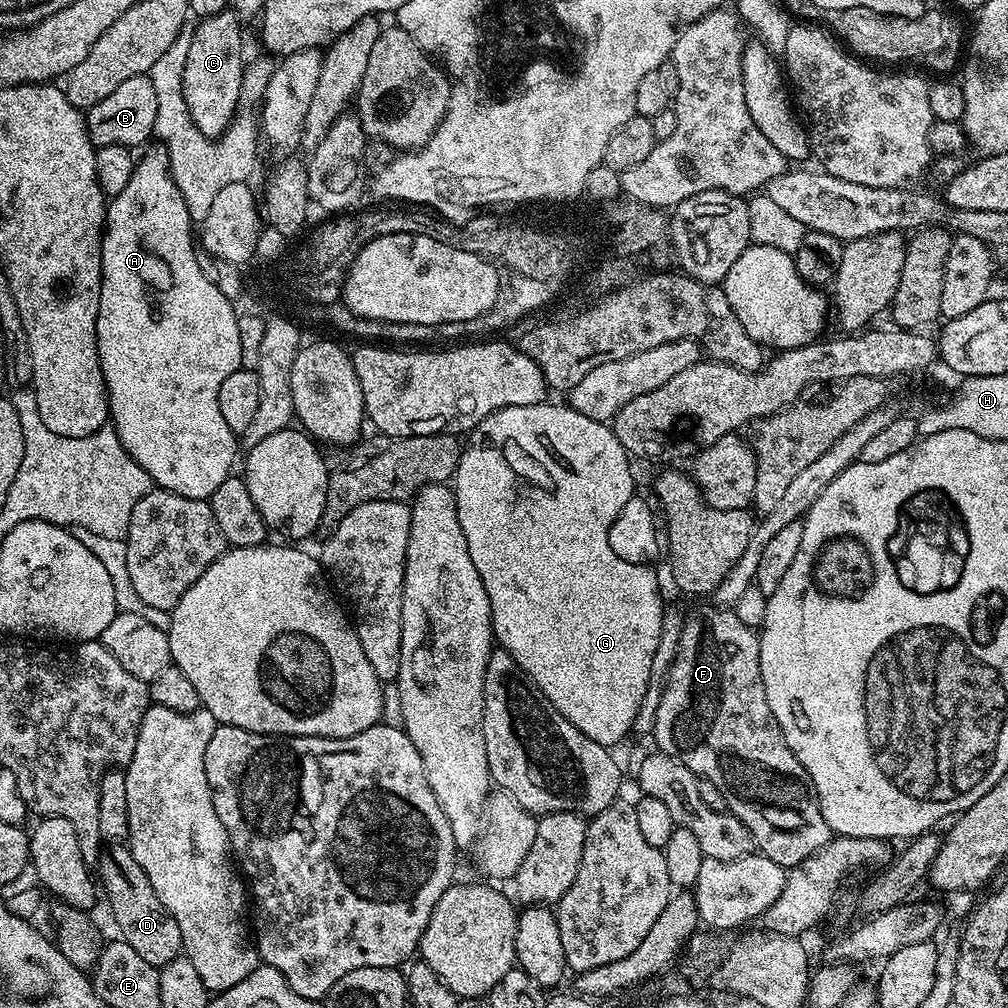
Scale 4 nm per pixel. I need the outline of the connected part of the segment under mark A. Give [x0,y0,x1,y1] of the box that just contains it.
[96,146,242,500]

